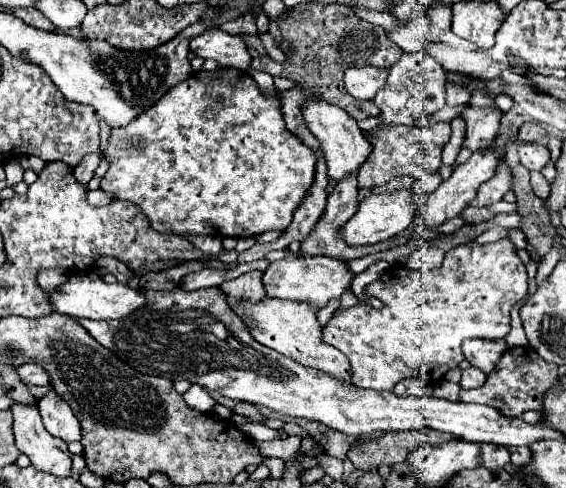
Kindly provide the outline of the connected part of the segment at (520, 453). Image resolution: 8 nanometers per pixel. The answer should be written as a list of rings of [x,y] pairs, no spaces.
[[[505,446],[511,452],[511,464],[513,466],[523,466],[525,460],[531,458],[531,450],[529,448],[521,448],[521,446]]]

